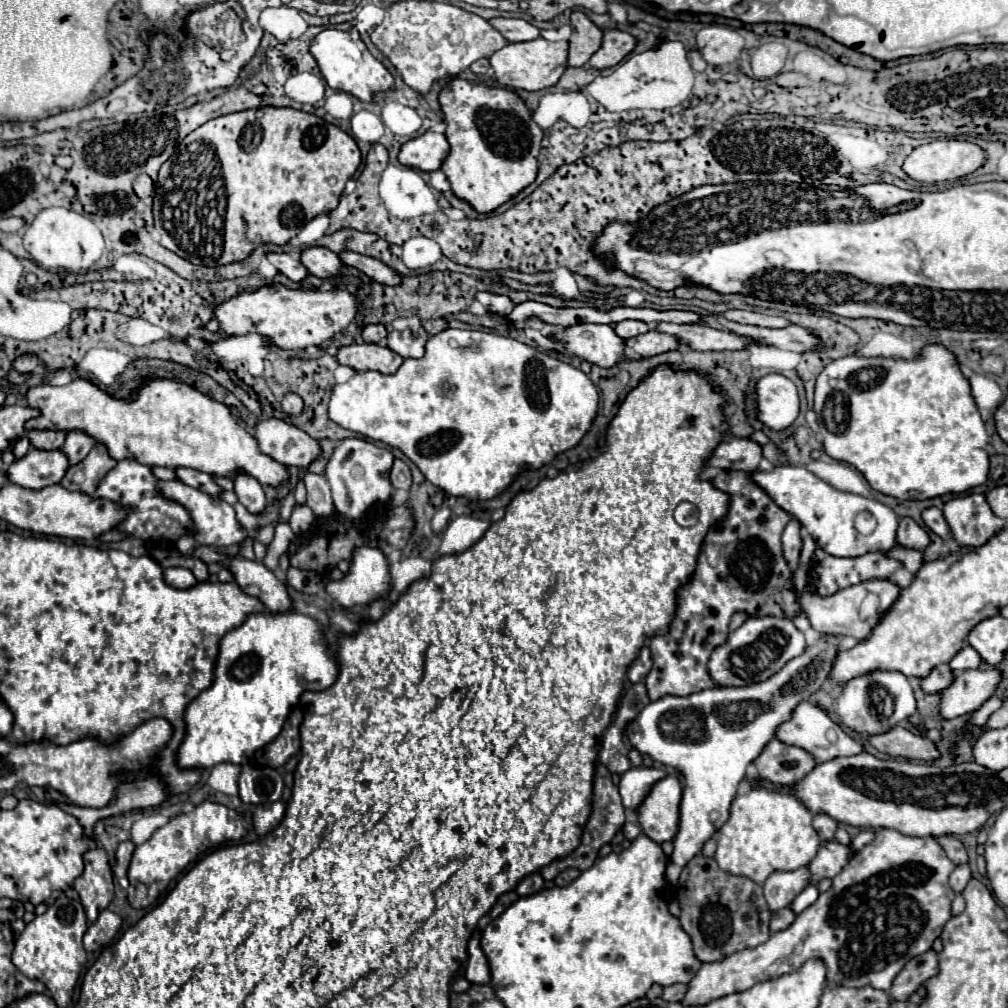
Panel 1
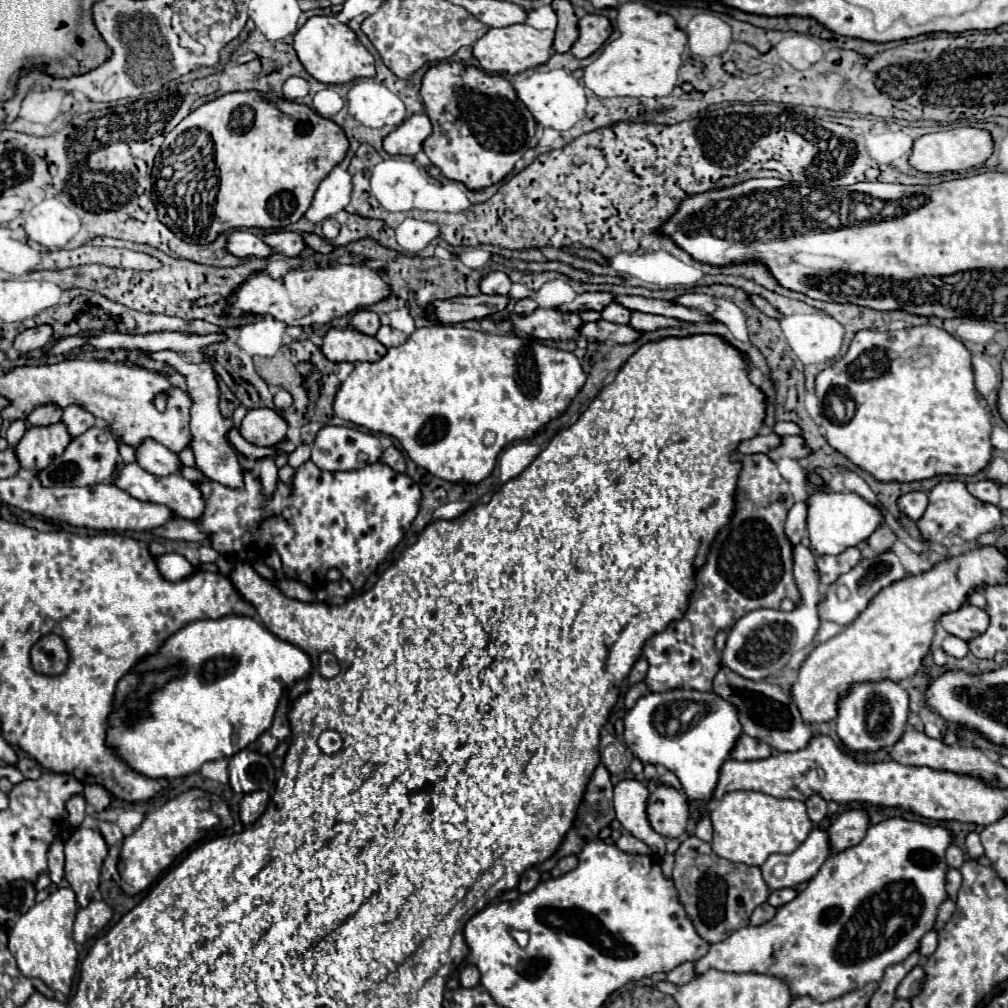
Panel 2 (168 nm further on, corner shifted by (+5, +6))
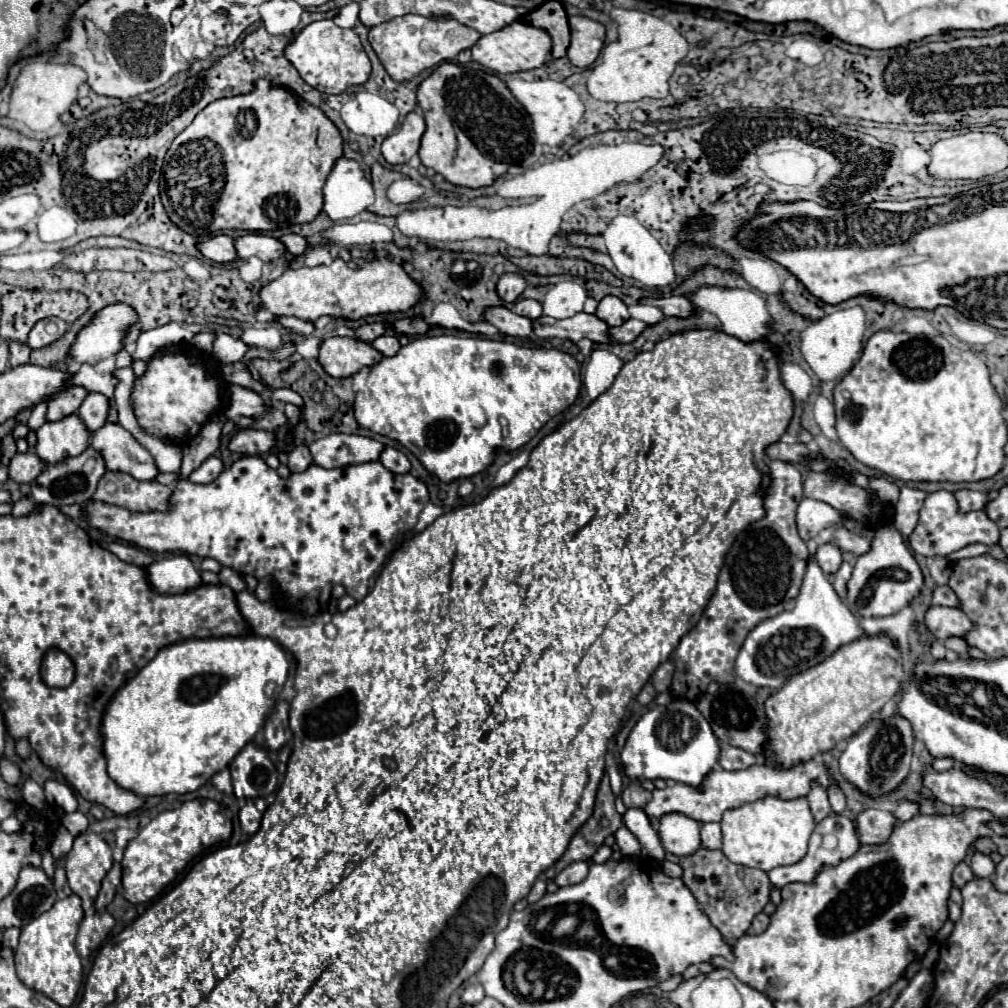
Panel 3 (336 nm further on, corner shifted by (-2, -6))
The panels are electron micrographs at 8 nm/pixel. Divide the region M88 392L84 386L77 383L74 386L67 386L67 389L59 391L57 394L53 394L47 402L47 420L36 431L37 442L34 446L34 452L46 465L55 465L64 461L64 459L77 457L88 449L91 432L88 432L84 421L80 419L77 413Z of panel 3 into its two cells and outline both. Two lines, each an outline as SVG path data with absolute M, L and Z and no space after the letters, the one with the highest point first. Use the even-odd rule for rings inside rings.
M77 383L74 386L67 386L67 389L57 392L57 394L53 394L47 402L47 420L58 421L66 415L78 412L80 404L82 404L88 392L84 386Z
M77 412L58 421L46 420L36 433L34 452L46 465L77 457L90 445L91 432L88 432Z

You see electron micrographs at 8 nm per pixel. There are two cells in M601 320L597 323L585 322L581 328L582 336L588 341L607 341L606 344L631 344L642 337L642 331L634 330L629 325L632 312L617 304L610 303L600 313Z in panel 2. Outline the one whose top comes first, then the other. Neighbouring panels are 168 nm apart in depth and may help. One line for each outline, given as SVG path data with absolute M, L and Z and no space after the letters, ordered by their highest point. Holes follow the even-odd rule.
M613 302L610 303L608 307L605 307L600 315L604 321L609 321L610 323L619 325L629 325L632 312L621 306L621 304Z
M601 319L597 323L585 322L581 328L582 336L588 341L607 341L606 344L631 344L642 337L642 331L634 330L630 325L619 325Z

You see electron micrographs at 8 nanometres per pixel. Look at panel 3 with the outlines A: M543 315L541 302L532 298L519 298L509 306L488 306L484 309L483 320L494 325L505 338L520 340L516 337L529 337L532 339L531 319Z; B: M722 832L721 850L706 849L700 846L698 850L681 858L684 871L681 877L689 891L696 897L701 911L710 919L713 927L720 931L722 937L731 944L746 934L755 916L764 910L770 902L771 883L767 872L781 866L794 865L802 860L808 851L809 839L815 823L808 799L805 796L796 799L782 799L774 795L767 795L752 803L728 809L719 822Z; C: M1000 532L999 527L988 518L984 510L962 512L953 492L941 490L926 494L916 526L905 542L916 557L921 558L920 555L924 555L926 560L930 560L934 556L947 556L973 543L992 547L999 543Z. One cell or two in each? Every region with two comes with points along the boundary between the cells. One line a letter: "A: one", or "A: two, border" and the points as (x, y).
A: two, border (510, 305), (509, 307), (514, 312), (526, 316), (530, 320)
B: two, border (721, 849), (721, 852), (729, 860), (759, 868), (766, 872)
C: one

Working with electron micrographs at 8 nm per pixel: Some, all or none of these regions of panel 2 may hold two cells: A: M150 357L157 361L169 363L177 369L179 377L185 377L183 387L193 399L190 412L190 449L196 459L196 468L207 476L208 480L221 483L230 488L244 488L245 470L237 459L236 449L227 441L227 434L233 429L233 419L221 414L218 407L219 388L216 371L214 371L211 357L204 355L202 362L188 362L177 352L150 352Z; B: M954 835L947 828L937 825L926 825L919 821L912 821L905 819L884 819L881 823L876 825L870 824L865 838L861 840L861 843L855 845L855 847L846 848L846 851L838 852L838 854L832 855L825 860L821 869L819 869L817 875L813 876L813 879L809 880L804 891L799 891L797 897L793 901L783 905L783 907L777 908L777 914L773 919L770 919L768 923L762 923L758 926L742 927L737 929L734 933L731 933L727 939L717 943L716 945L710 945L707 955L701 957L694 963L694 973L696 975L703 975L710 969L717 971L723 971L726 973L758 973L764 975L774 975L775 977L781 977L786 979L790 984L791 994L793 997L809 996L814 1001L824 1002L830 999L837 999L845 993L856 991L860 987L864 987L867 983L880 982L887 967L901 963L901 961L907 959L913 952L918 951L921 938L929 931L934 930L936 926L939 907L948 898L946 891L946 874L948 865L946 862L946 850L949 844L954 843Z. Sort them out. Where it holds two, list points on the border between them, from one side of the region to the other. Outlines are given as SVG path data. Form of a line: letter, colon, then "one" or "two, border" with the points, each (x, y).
A: one
B: one

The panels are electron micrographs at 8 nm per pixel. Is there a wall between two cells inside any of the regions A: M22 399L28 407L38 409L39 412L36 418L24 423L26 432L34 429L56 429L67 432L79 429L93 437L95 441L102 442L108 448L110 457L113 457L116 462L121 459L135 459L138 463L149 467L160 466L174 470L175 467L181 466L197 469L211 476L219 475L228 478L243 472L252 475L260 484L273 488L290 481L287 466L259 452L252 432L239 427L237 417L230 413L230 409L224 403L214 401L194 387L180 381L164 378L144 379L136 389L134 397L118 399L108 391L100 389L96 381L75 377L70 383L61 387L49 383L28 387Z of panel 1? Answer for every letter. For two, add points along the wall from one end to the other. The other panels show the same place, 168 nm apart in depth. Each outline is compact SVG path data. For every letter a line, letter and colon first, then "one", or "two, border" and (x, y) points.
A: one

